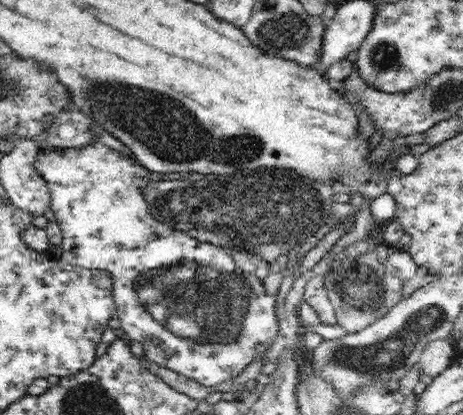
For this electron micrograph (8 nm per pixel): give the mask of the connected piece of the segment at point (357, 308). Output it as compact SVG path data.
M386 243L381 244L378 250L376 245L364 254L358 254L352 260L346 260L331 268L322 281L327 290L327 295L332 301L337 314L337 323L348 329L350 333L364 330L366 326L373 324L386 314L386 290L384 290L385 258L391 253L391 248Z

